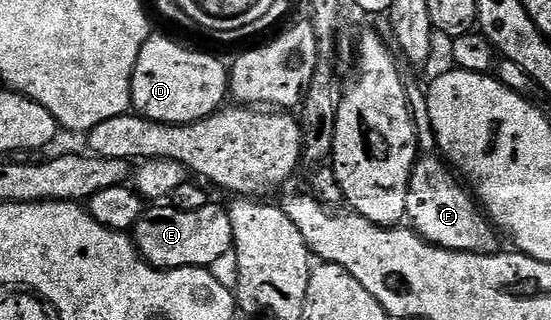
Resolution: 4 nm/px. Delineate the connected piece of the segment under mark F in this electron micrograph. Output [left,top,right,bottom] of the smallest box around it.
[405,157,498,255]

